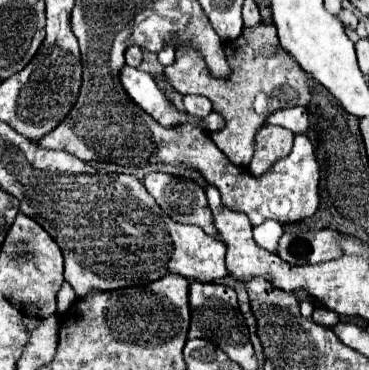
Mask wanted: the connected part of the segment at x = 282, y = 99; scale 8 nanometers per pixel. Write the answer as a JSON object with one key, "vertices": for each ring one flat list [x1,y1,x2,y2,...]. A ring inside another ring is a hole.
{"vertices":[[259,22,253,28,243,28,237,40,223,42,223,50,231,68,227,78,211,76,201,52,191,44,177,48,175,62,165,66,165,78,183,96,203,94,213,102,213,110,223,116,225,126,219,132,211,132,211,140,233,164,249,166,249,160,253,158,253,136,265,124,267,116,281,108,309,104,309,74,305,74,299,64,283,50,273,24]]}

